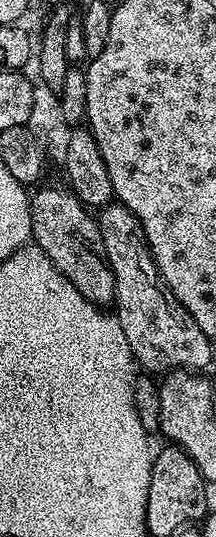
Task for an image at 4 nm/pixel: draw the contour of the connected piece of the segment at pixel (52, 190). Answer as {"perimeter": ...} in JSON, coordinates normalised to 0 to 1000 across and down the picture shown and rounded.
{"perimeter":[[[218,346],[167,358],[139,371],[148,391],[148,449],[190,462],[241,492],[287,508],[319,525],[426,566],[449,572],[509,568],[537,553],[528,540],[528,510],[491,488],[491,469],[477,466],[463,419],[412,402],[417,393],[375,378],[315,348]]]}

